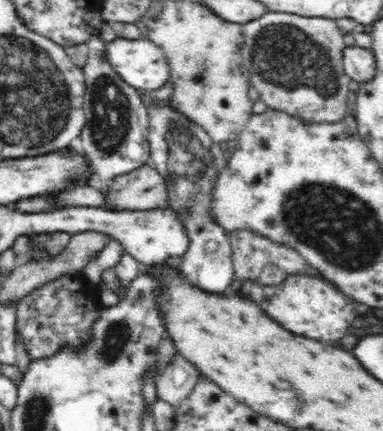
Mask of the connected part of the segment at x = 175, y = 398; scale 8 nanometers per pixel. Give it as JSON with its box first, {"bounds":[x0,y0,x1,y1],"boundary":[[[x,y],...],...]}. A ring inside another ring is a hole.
{"bounds":[155,354,202,407],"boundary":[[[179,354],[174,356],[167,366],[161,370],[160,378],[155,380],[158,399],[177,407],[202,378],[201,372]]]}

